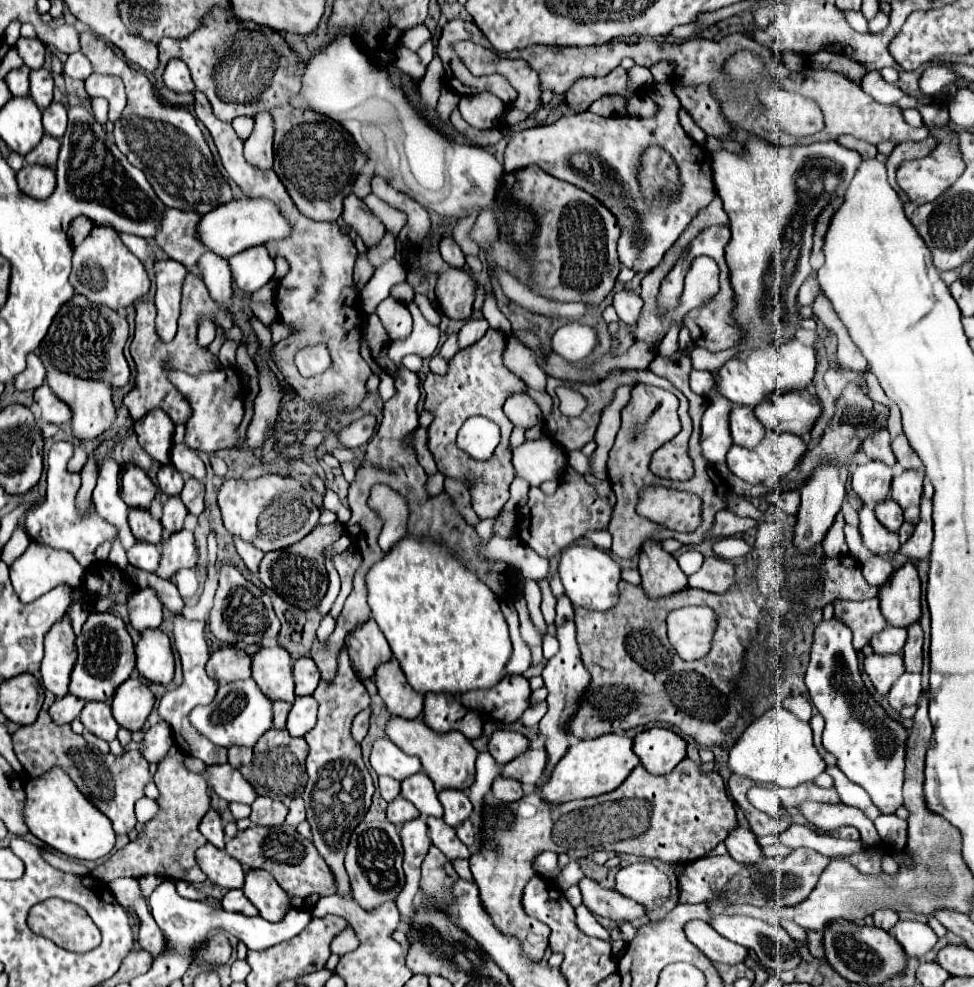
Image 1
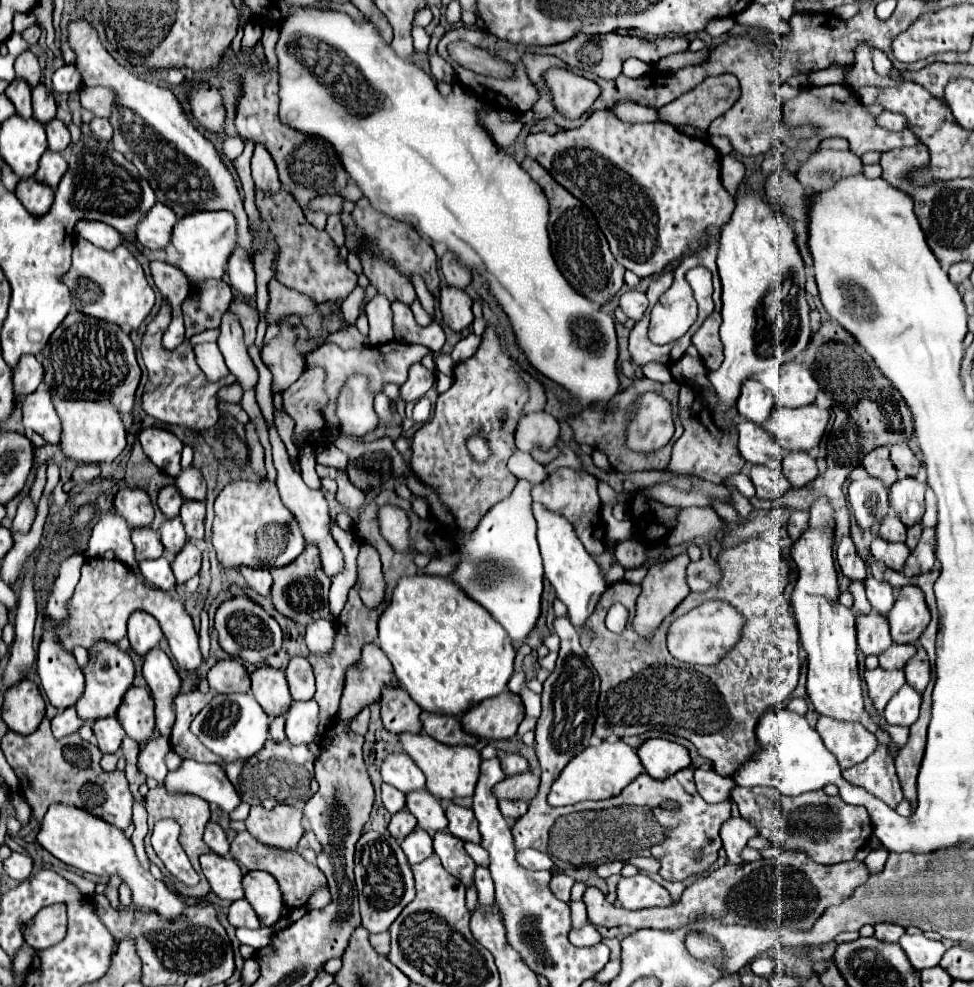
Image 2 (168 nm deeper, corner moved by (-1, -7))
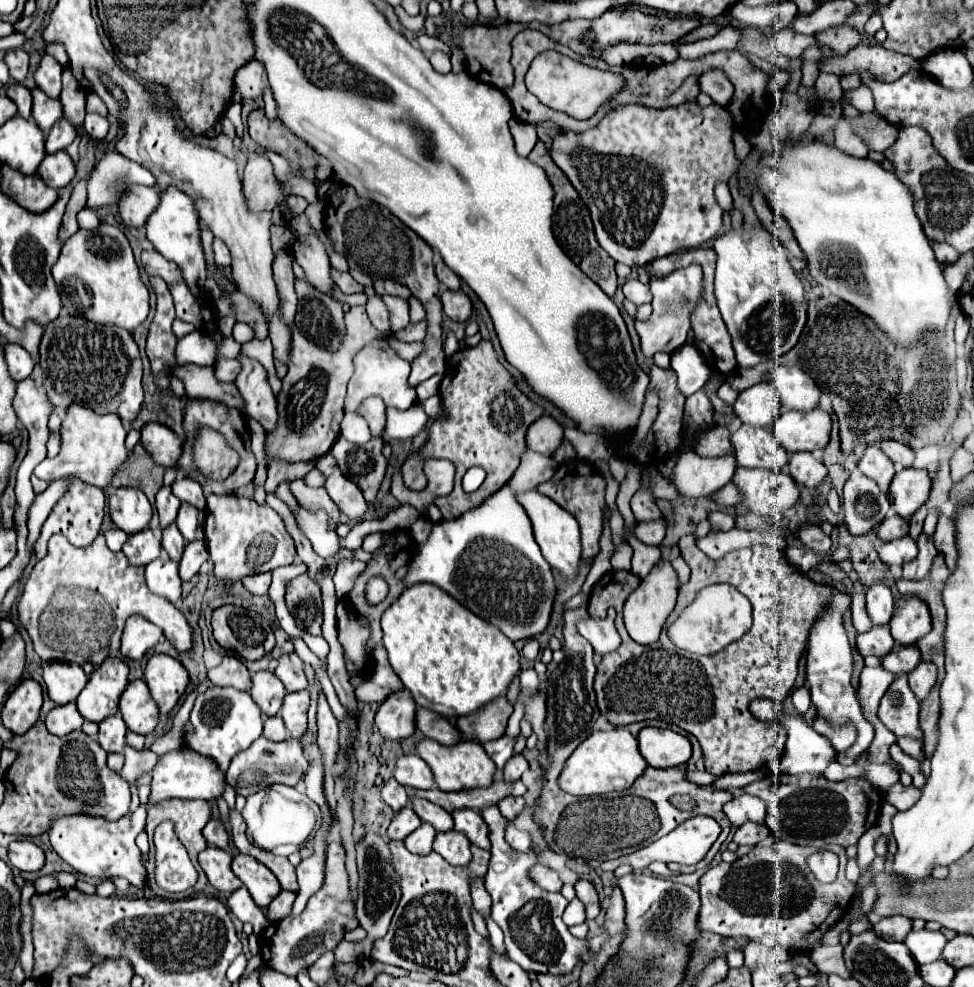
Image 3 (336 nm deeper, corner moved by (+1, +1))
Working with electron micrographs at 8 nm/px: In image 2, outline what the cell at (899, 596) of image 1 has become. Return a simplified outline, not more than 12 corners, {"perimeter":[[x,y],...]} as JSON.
{"perimeter":[[903,586],[889,612],[891,638],[915,644],[931,614],[921,588]]}

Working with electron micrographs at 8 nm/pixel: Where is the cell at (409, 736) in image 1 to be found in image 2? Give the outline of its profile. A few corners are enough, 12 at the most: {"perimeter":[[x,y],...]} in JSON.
{"perimeter":[[401,732],[403,750],[441,798],[473,796],[481,756]]}

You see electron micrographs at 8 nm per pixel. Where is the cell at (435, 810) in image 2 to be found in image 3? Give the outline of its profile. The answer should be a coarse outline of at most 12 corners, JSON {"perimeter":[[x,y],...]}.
{"perimeter":[[413,798],[413,810],[437,832],[453,828],[449,812],[421,798]]}

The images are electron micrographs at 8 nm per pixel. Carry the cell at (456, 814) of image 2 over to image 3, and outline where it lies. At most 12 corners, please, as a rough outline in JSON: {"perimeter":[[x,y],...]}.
{"perimeter":[[453,812],[455,830],[481,850],[491,848],[481,812]]}

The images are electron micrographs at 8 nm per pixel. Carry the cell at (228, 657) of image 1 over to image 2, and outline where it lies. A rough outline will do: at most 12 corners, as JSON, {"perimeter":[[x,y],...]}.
{"perimeter":[[237,658],[219,660],[207,674],[219,694],[249,692],[249,672]]}

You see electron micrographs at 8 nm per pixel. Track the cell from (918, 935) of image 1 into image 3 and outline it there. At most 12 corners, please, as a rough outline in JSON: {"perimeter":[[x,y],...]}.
{"perimeter":[[913,930],[905,940],[917,964],[939,960],[947,938]]}

